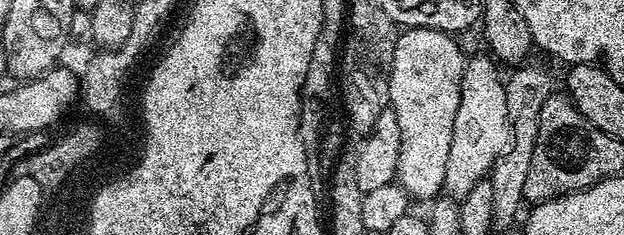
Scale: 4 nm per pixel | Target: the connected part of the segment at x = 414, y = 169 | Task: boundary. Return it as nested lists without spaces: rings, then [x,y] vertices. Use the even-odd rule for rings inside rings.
[[[409,27],[396,37],[394,61],[390,73],[388,101],[394,117],[398,117],[398,129],[402,129],[402,149],[398,153],[396,179],[404,192],[413,200],[432,201],[444,191],[446,161],[450,158],[450,141],[454,137],[454,113],[460,104],[460,86],[466,55],[460,52],[453,36],[446,31],[435,31],[429,27]]]

